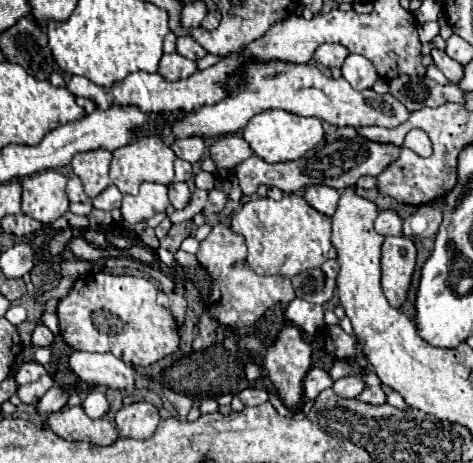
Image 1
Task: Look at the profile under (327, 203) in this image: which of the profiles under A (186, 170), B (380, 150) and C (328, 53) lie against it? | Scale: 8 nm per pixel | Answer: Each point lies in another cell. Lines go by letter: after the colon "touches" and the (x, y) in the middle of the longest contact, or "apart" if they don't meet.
A: apart
B: touches (324, 185)
C: apart

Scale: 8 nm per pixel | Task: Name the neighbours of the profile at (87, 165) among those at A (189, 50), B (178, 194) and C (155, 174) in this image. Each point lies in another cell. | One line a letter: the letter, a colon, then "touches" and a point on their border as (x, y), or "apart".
A: apart
B: apart
C: touches (109, 169)

